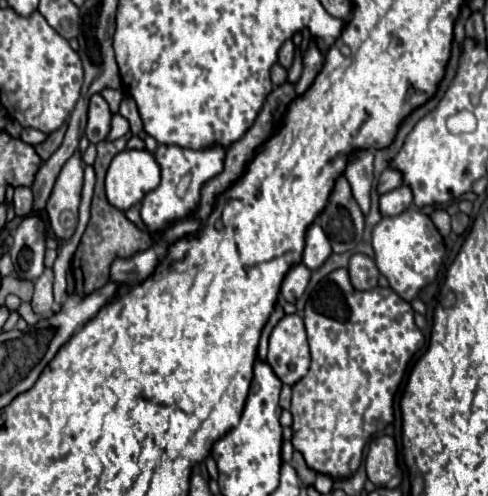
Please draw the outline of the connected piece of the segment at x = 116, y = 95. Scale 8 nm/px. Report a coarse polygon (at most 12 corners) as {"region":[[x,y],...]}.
{"region":[[104,89],[102,95],[110,111],[118,113],[124,97],[122,89]]}

